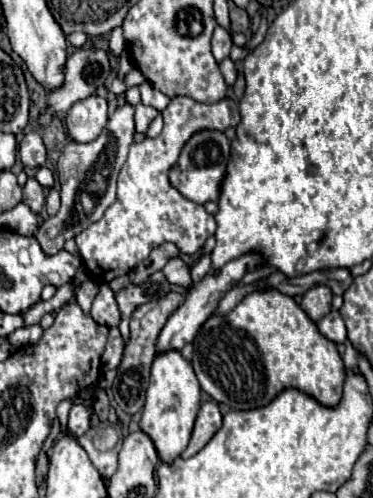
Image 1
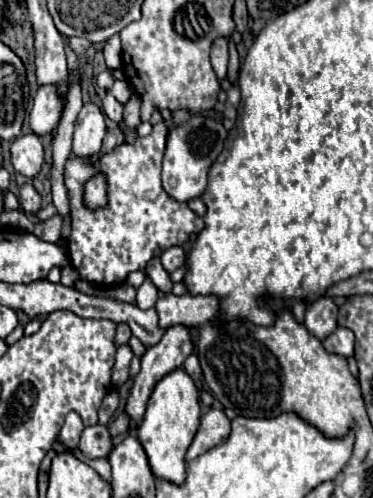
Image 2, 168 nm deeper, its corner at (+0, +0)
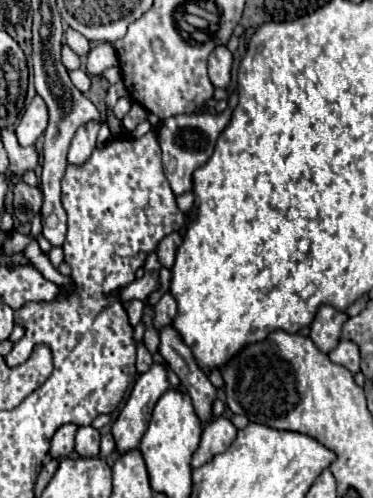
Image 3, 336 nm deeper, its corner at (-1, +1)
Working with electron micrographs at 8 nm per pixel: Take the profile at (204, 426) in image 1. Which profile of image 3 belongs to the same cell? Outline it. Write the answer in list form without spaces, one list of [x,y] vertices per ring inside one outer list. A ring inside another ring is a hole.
[[[218,416],[210,420],[202,432],[200,446],[192,456],[192,468],[198,468],[204,462],[208,462],[212,456],[224,452],[232,444],[234,436],[236,436],[236,426],[228,418]]]

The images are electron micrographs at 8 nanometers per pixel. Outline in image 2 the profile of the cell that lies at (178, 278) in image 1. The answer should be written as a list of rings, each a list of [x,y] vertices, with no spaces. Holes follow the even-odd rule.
[[[177,245],[165,249],[163,255],[161,255],[161,263],[163,263],[163,267],[165,267],[169,273],[173,273],[175,269],[179,269],[179,267],[185,263],[185,251],[183,251],[181,247],[177,247]]]

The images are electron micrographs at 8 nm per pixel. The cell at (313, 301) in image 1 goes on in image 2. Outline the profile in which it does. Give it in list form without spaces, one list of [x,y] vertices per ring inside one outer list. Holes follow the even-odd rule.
[[[319,297],[313,303],[307,303],[305,309],[305,327],[319,341],[327,339],[337,329],[337,313],[339,307],[331,297]]]

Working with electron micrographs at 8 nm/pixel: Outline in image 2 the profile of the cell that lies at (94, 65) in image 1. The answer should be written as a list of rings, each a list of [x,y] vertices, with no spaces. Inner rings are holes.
[[[39,87],[33,109],[29,113],[29,127],[35,135],[49,135],[61,119],[61,99],[53,87]]]

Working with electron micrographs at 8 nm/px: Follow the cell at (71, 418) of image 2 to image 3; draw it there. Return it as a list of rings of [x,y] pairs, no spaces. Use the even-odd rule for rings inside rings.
[[[66,424],[66,426],[60,426],[56,430],[56,434],[52,436],[52,442],[50,442],[50,454],[54,458],[66,458],[74,452],[76,430],[78,430],[76,424]]]

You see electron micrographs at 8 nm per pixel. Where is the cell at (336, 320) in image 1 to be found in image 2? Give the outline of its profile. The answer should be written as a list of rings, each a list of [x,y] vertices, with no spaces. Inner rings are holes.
[[[337,327],[333,335],[329,335],[325,341],[323,341],[323,347],[327,353],[333,353],[333,355],[341,355],[341,357],[353,357],[353,347],[355,347],[355,335],[345,329],[345,327]]]

